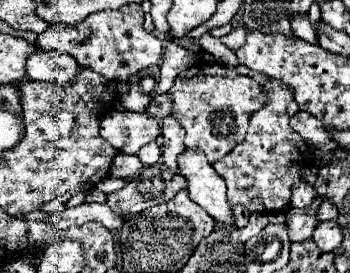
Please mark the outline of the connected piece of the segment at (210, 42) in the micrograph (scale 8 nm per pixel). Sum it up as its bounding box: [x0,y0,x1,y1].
[200,32,238,66]

